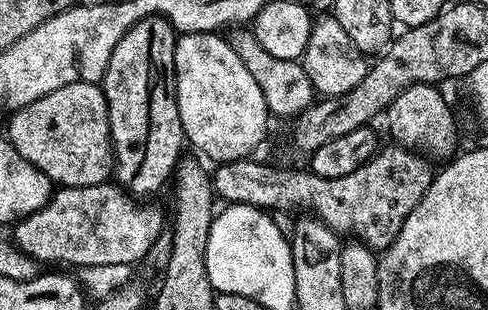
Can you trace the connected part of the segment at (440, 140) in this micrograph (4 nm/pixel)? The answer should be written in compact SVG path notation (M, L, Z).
M419 83L406 89L391 103L386 112L388 131L395 142L406 151L419 156L425 161L444 159L448 161L457 154L456 148L456 119L444 100L439 86L430 83Z

